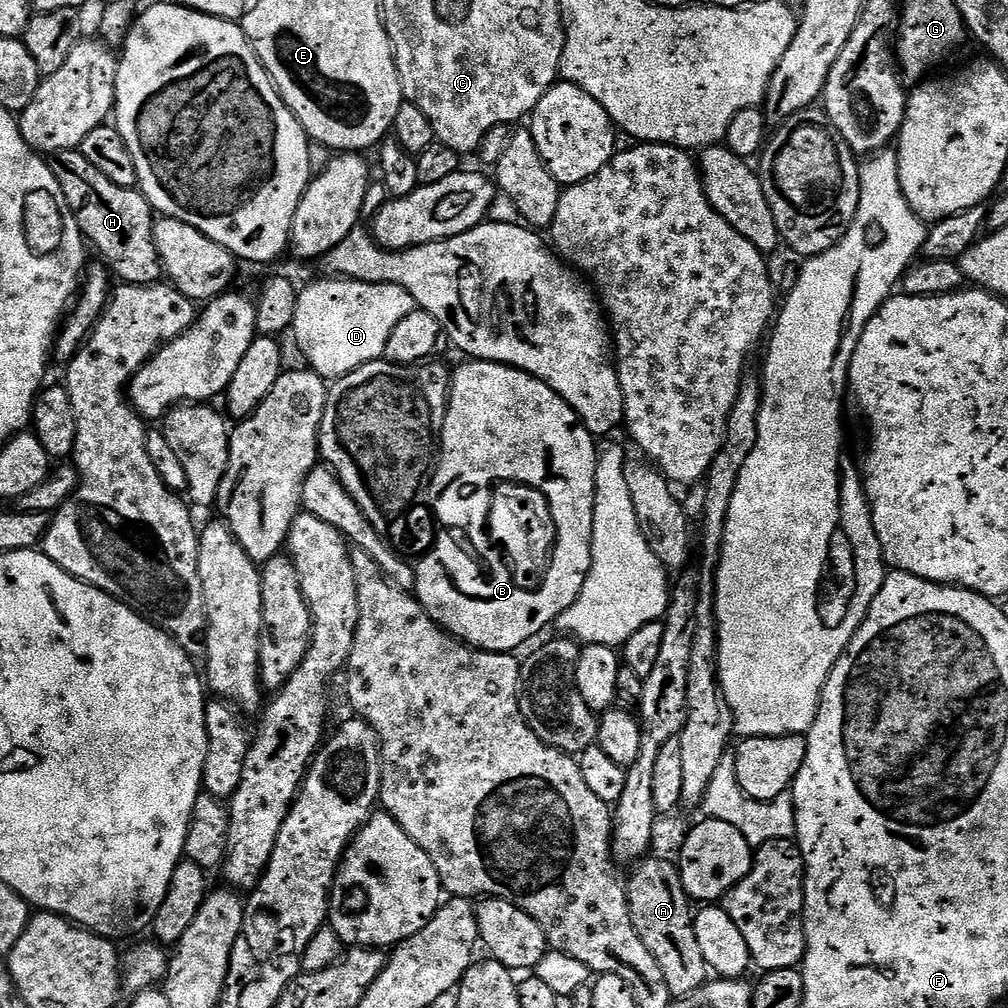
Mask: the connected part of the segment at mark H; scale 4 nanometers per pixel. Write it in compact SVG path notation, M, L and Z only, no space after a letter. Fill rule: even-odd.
M78 150L70 152L51 153L48 160L50 170L54 178L58 178L58 186L62 186L62 194L66 194L66 202L74 214L74 218L80 227L80 233L84 235L85 241L92 244L100 251L99 259L106 265L109 273L113 277L117 276L117 281L125 284L158 284L164 276L164 267L160 261L160 255L154 242L154 209L144 197L143 192L136 188L117 186L115 182L110 182L102 170L90 166L86 158Z

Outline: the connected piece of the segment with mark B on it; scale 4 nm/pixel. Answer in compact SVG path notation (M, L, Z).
M469 359L450 376L448 412L444 427L438 433L438 463L430 476L430 508L438 525L438 535L421 564L415 565L414 595L428 611L428 617L439 624L449 636L482 652L515 653L515 648L532 640L544 627L551 625L578 598L592 565L592 527L596 497L596 458L598 444L571 406L550 386L508 364L491 364L488 360Z

